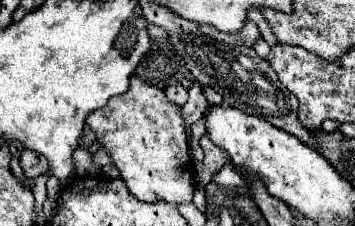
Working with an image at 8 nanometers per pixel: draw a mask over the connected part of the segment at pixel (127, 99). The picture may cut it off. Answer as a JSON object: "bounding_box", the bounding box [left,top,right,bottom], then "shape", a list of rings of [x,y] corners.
{"bounding_box":[85,75,195,205],"shape":[[[133,75],[129,89],[111,97],[105,111],[91,111],[85,123],[97,135],[101,147],[109,153],[113,167],[119,169],[121,179],[133,197],[145,203],[167,201],[179,205],[191,201],[195,181],[181,107],[169,103],[161,89]]]}

